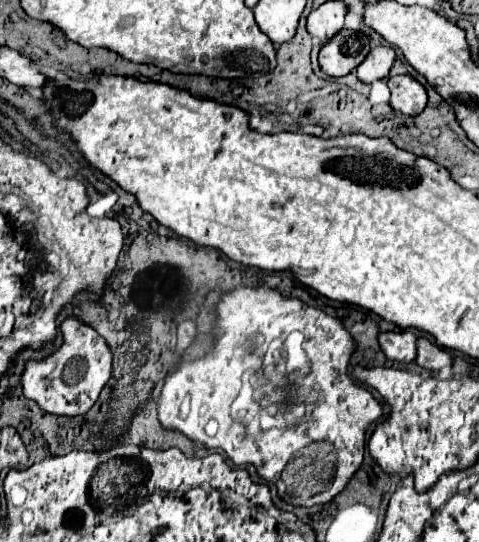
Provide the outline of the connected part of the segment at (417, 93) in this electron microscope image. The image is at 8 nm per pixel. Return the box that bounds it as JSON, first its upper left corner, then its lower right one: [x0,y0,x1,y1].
[388,74,428,116]

